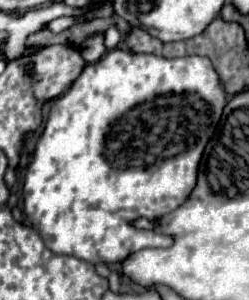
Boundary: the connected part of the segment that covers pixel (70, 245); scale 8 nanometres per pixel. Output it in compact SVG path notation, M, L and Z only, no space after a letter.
M113 49L109 53L105 53L97 63L87 65L83 69L83 73L79 75L79 79L53 103L51 111L49 111L49 119L45 123L45 131L41 135L41 139L37 141L35 153L33 153L33 161L27 167L27 175L25 175L25 185L23 185L23 211L27 215L27 219L31 221L33 229L39 233L39 237L43 239L43 243L53 251L53 253L61 253L61 255L73 255L77 259L89 261L89 263L119 263L123 261L129 253L139 251L143 247L169 247L173 243L171 237L161 237L155 231L137 231L129 225L131 219L135 217L147 217L147 219L157 219L173 209L177 209L193 191L195 187L195 179L197 179L197 165L199 159L203 155L203 149L207 145L207 141L211 139L213 131L215 131L215 123L219 123L221 119L221 111L225 107L227 99L225 99L225 91L219 83L219 77L209 61L209 57L177 57L177 59L165 59L165 57L157 57L157 55L137 55L131 51L123 51L123 49Z

